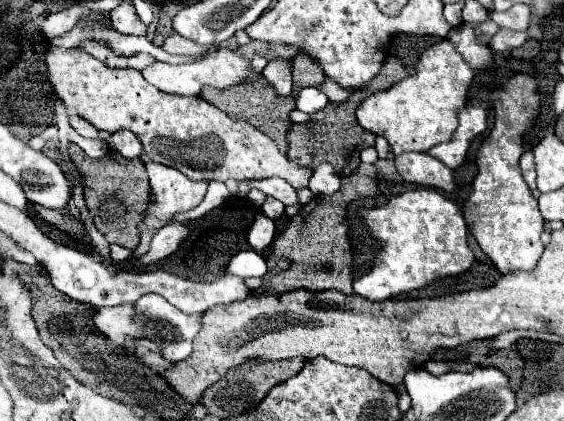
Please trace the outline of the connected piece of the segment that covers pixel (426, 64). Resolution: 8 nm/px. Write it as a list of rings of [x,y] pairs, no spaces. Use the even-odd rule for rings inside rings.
[[[451,41],[437,43],[423,51],[417,69],[405,81],[393,85],[393,89],[375,93],[357,109],[357,121],[371,133],[389,141],[395,155],[405,151],[429,151],[439,143],[447,143],[459,121],[457,109],[465,105],[467,91],[473,81],[473,73],[463,57],[453,49]]]

